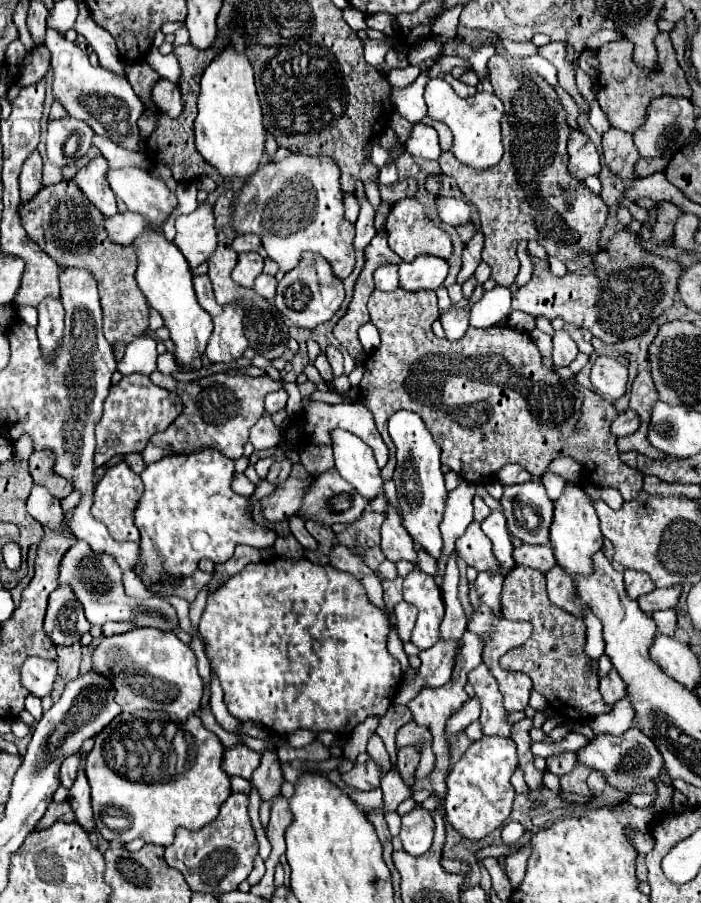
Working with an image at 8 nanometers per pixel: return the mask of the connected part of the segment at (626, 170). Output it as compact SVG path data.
M611 127L602 135L602 153L606 165L622 179L638 179L632 171L638 161L638 151L634 147L632 135Z

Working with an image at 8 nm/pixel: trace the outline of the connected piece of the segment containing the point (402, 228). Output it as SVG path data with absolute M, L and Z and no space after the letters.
M416 199L398 201L392 207L392 211L388 215L388 223L386 223L386 233L388 233L390 249L394 253L398 253L398 257L406 263L414 261L414 257L418 257L418 255L436 255L436 257L448 259L452 253L450 235L444 233L442 229L438 229L434 223L430 223L430 219L424 215L424 207Z

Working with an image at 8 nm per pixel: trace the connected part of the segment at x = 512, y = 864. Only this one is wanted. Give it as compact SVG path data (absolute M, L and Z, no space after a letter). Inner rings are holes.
M526 845L526 847L524 847L524 849L520 849L516 855L512 855L512 857L508 857L508 859L506 859L506 871L508 871L508 877L510 877L512 887L520 885L520 879L524 879L528 853L530 853L530 845Z

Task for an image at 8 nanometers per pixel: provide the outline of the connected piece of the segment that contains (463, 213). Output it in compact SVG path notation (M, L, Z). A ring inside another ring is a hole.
M438 197L436 209L438 209L438 219L448 225L462 225L470 221L470 213L472 213L472 207L466 201L448 199L448 197Z

